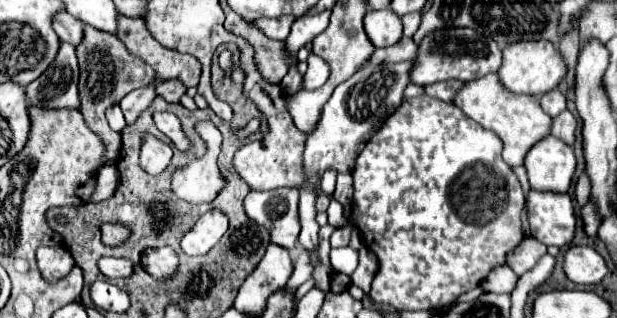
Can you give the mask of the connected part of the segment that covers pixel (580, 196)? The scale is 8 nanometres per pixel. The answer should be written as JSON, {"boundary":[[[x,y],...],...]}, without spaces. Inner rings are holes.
{"boundary":[[[581,175],[581,177],[577,179],[577,185],[575,185],[575,197],[577,197],[579,207],[585,207],[585,205],[587,205],[587,201],[589,201],[589,191],[591,191],[589,177],[587,177],[587,175]]]}

